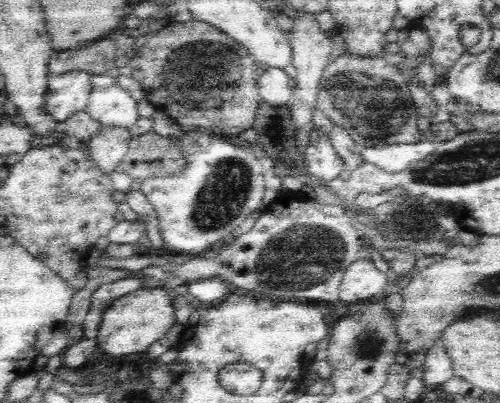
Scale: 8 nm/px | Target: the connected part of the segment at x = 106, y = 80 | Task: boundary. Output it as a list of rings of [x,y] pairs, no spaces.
[[[93,75],[93,91],[84,109],[101,127],[129,129],[140,118],[137,100],[109,75]]]

